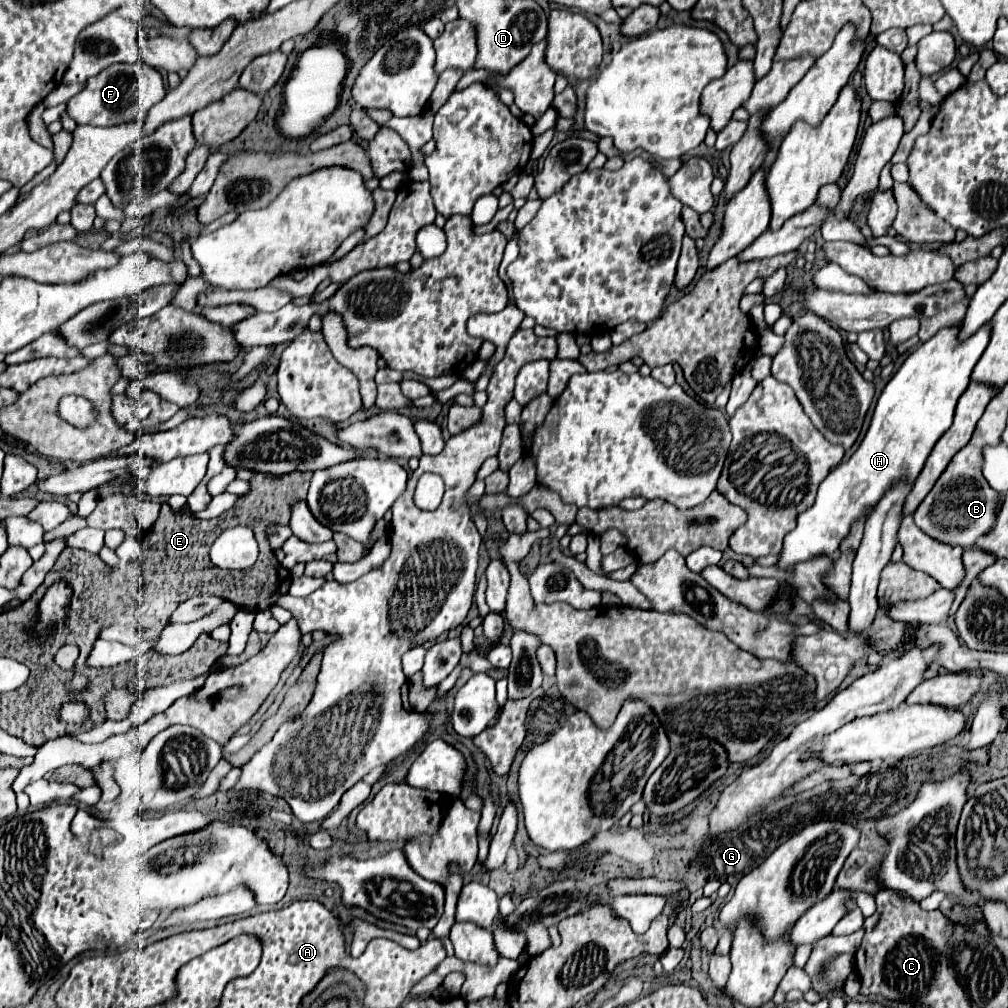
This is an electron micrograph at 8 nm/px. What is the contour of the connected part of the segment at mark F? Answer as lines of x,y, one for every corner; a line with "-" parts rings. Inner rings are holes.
113,63
99,75
93,75
89,77
89,81
85,81
83,91
69,99
67,111
77,123
109,127
127,123
135,117
143,117
163,97
163,77
155,67
149,67
147,63

